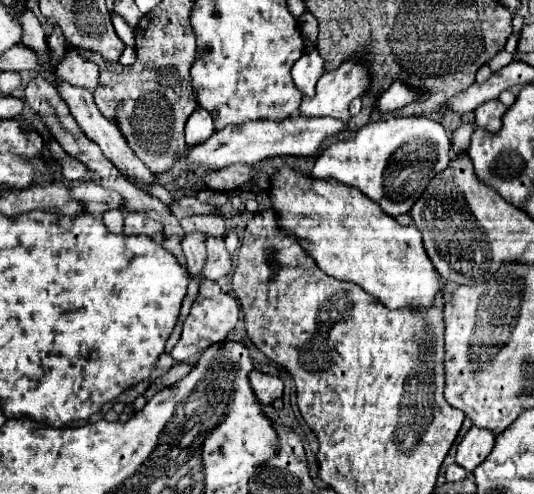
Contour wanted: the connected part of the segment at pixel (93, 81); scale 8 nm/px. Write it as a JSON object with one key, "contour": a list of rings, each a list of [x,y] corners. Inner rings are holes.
{"contour":[[[68,50],[56,66],[56,80],[94,92],[98,86],[98,66],[84,60],[76,50]]]}

